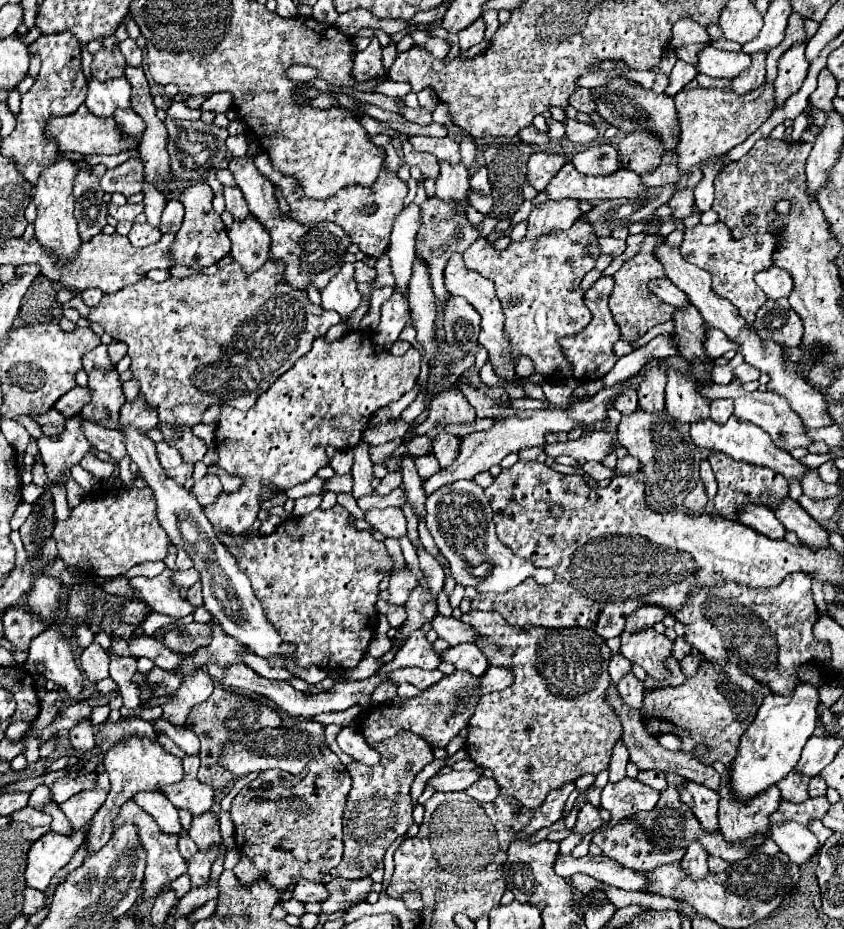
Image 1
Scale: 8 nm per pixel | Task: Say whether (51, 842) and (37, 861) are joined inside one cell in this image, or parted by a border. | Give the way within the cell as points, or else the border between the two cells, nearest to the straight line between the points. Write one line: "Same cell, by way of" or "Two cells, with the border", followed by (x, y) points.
Same cell, by way of (45, 853)

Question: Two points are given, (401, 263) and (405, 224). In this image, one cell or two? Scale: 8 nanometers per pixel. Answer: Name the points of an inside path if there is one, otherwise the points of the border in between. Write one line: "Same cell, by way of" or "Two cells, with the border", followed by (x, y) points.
Same cell, by way of (402, 244)

